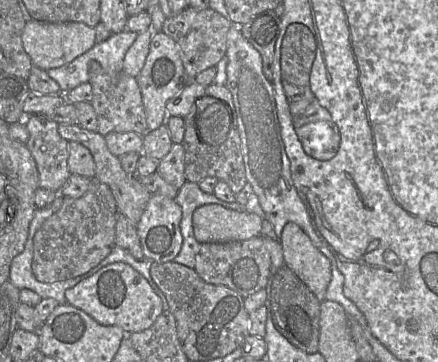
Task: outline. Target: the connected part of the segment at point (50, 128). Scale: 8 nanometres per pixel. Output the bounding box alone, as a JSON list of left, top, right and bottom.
[23,114,70,192]

